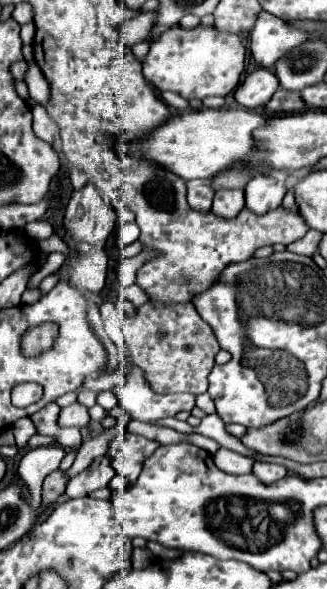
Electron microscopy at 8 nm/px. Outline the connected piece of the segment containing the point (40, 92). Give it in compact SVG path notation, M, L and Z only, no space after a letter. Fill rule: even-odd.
M31 60L27 62L29 64L29 70L27 70L27 86L29 86L29 96L33 100L37 100L39 104L47 104L49 100L49 84L41 72L41 68Z

